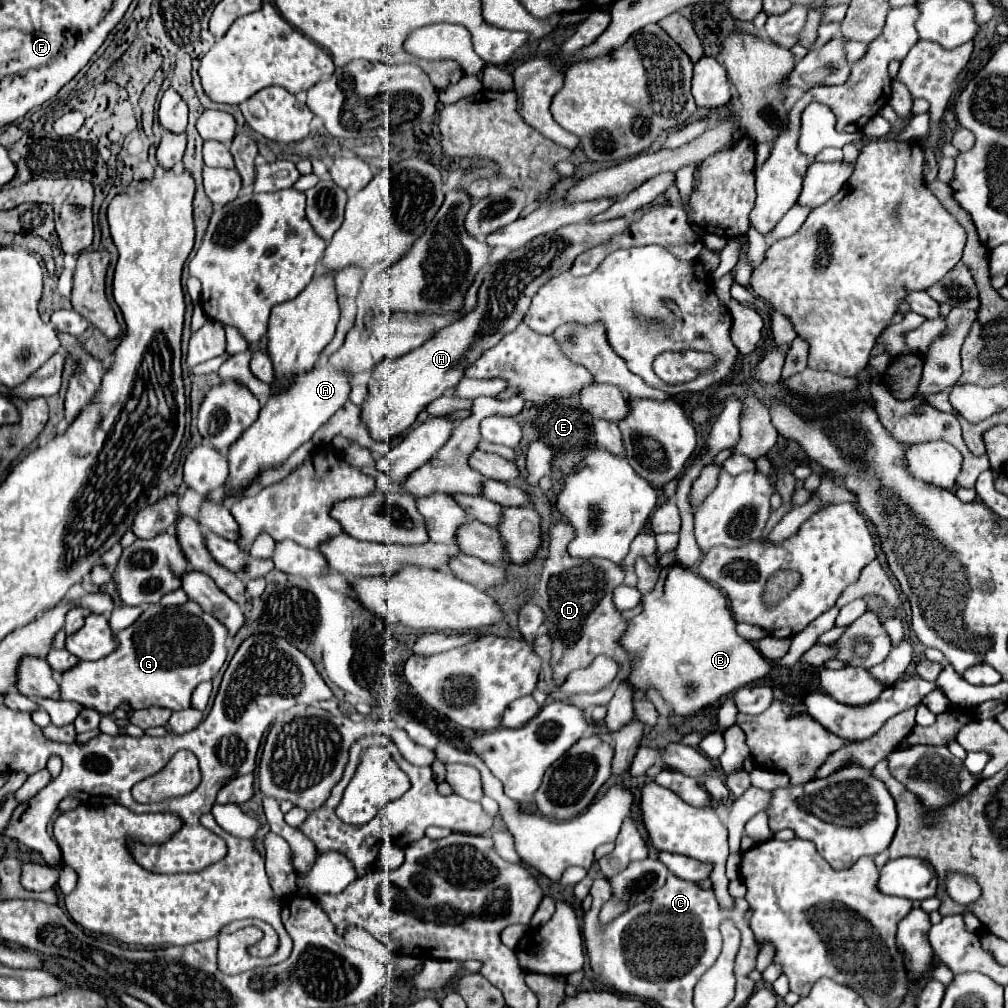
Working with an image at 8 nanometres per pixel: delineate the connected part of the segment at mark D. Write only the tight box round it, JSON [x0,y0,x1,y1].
[538,523,630,705]

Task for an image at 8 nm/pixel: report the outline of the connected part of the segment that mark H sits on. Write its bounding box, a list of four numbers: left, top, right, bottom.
[362,217,632,441]

